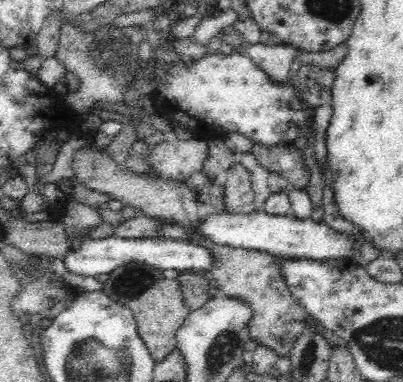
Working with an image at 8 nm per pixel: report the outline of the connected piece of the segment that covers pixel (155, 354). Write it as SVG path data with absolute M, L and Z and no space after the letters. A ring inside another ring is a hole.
M141 263L121 266L109 275L109 279L103 283L102 292L133 313L137 323L136 331L152 360L156 364L164 362L167 355L176 348L177 329L181 328L190 313L185 307L180 285L176 279L163 277L161 270Z

